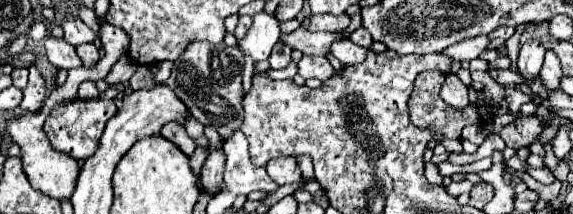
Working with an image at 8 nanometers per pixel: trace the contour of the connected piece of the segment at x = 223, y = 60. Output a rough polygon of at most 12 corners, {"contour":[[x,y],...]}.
{"contour":[[190,41],[166,85],[222,139],[242,125],[238,47]]}

